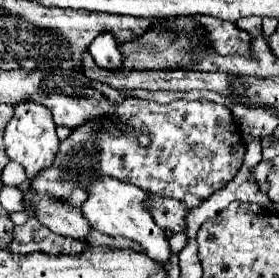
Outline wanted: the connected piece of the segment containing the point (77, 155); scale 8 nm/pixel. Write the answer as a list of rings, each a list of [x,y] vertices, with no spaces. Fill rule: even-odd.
[[[125,96],[121,102],[113,104],[113,108],[117,110],[117,118],[95,118],[93,122],[85,122],[85,126],[71,130],[71,134],[59,144],[53,164],[41,170],[37,178],[31,178],[29,190],[49,194],[61,204],[81,208],[85,204],[85,198],[89,196],[87,190],[91,182],[101,180],[103,176],[111,176],[123,182],[131,182],[149,194],[177,198],[187,208],[195,208],[213,192],[221,190],[237,174],[237,170],[243,164],[243,156],[245,156],[243,138],[237,130],[231,110],[223,104],[215,104],[209,100],[193,100],[193,102],[175,100],[171,104],[157,104],[151,100]],[[141,134],[147,134],[151,138],[149,146],[139,144],[137,138]]]

